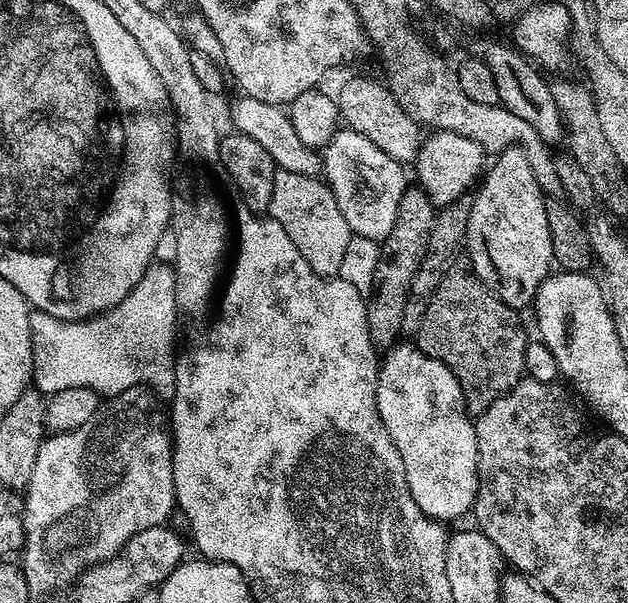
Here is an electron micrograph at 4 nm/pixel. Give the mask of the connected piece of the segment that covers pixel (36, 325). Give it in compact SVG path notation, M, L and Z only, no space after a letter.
M151 263L140 282L136 282L133 290L119 304L107 312L99 312L89 320L61 320L52 318L52 314L31 311L30 338L34 359L32 384L39 393L53 394L69 388L88 388L97 392L99 397L109 398L119 396L129 388L143 386L151 390L173 389L176 341L180 336L176 282L173 267L169 263L158 263Z

